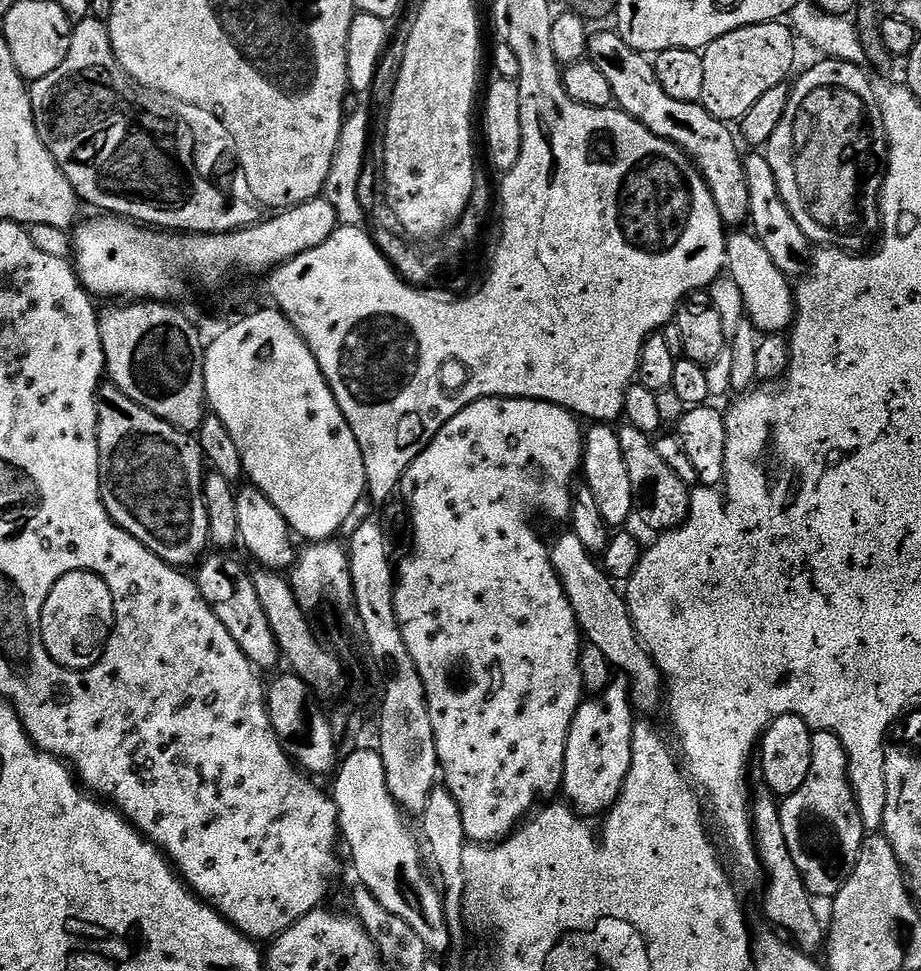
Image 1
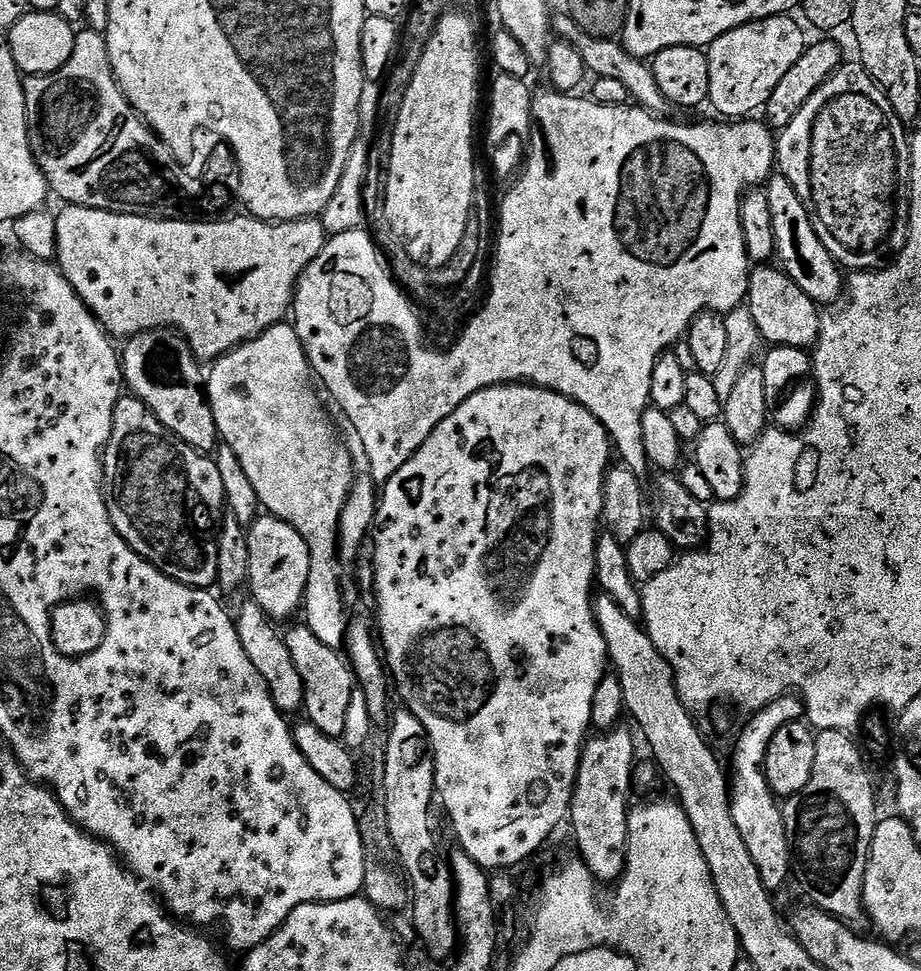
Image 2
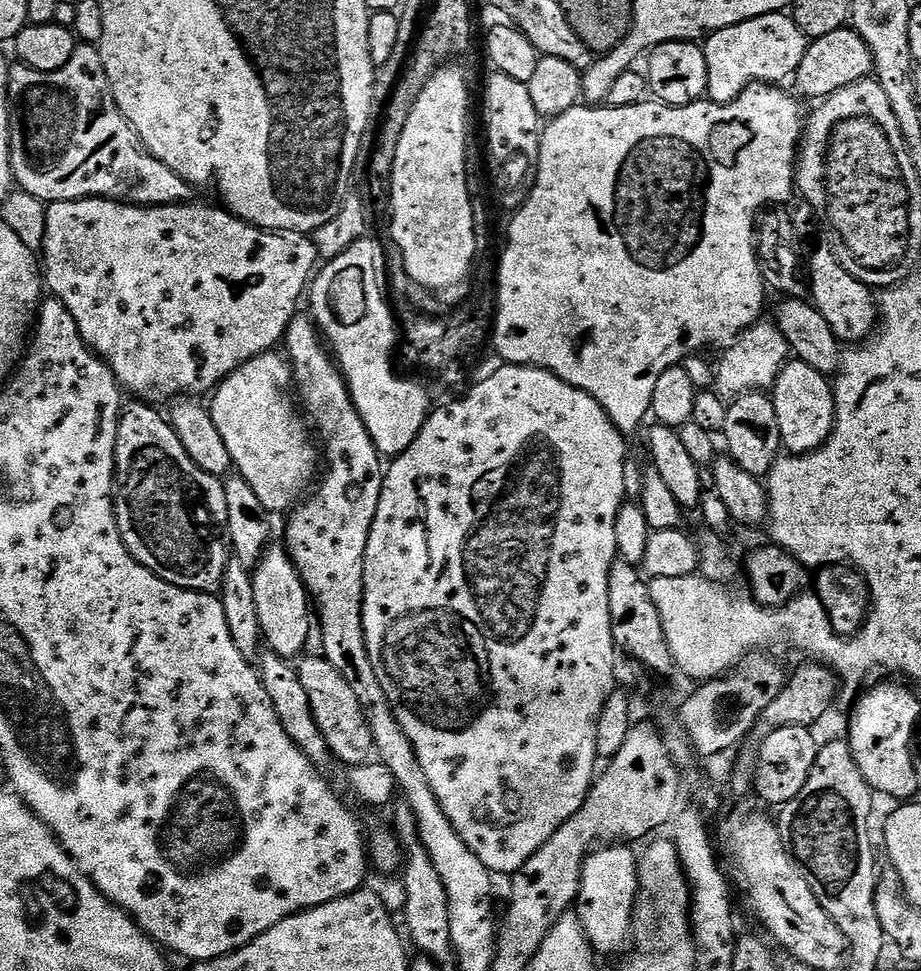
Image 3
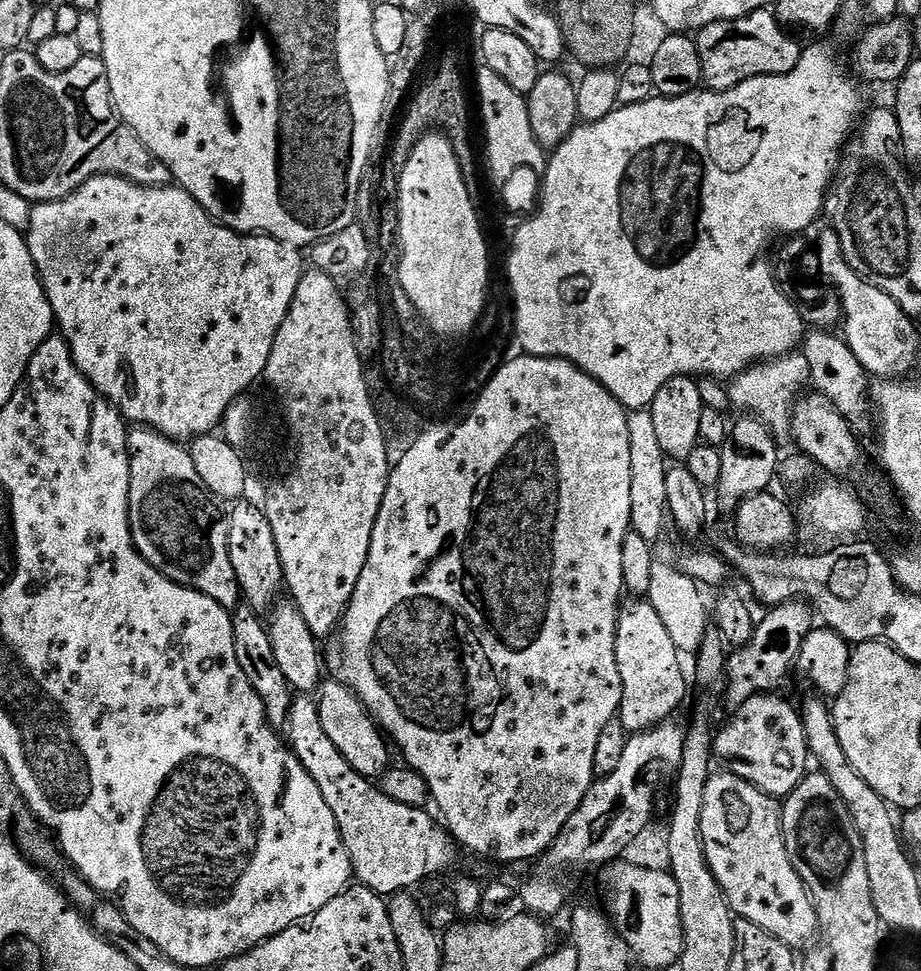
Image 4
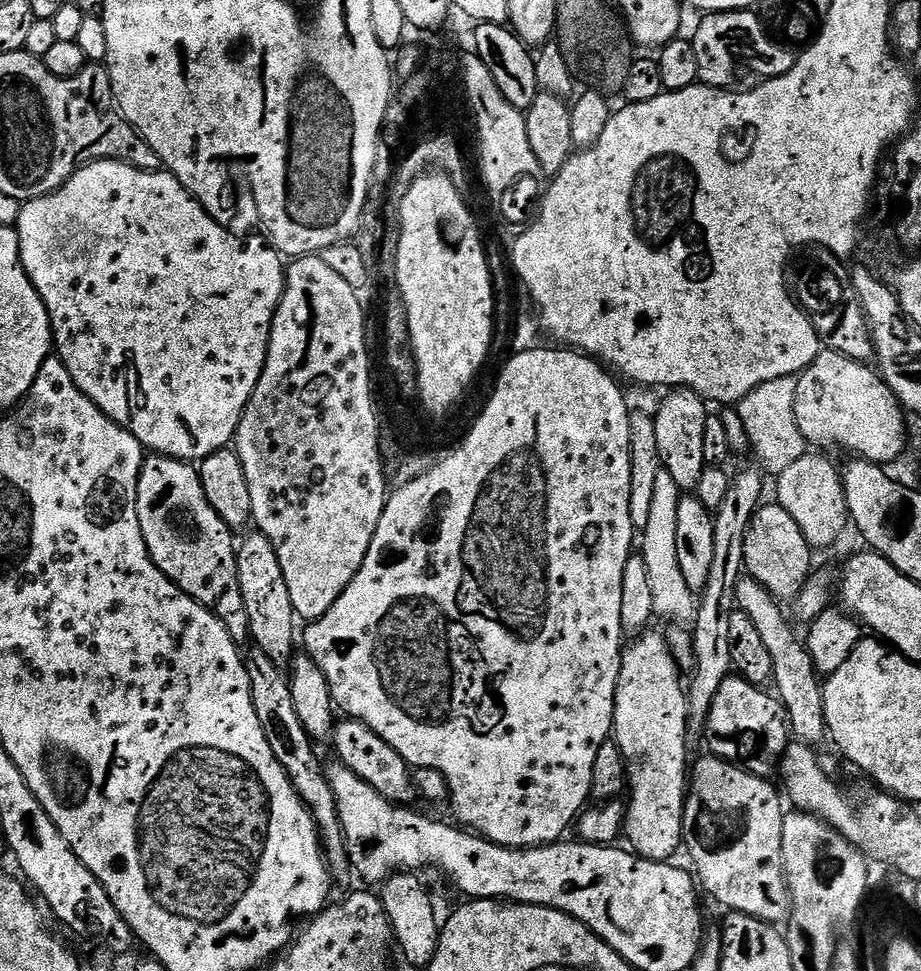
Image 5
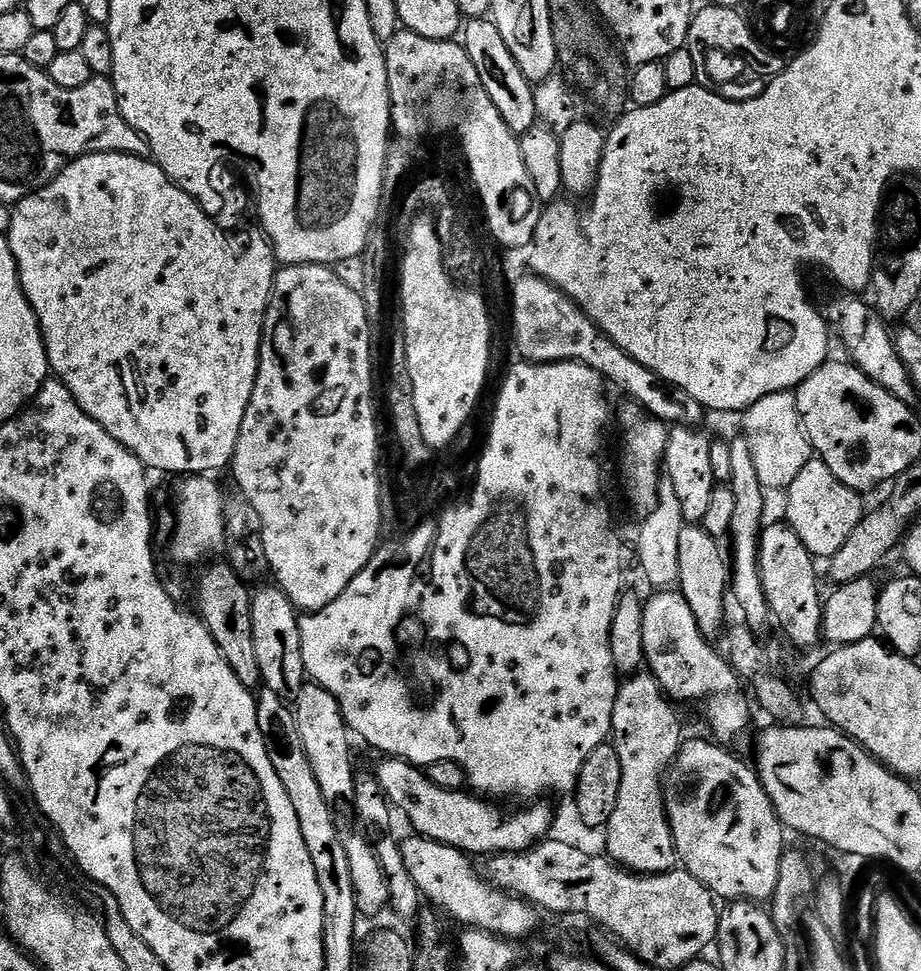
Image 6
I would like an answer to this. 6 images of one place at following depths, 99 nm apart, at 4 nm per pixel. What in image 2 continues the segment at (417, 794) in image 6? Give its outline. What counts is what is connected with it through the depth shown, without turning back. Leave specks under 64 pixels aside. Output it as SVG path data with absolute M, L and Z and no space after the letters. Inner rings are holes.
M297 624L288 632L285 631L283 640L294 658L294 666L298 666L298 675L302 677L303 711L308 712L307 723L318 726L318 730L322 730L322 734L327 736L343 737L350 696L358 687L358 681L353 676L347 659L337 649L323 646L322 642L319 642L318 638L314 637L309 628L303 624Z

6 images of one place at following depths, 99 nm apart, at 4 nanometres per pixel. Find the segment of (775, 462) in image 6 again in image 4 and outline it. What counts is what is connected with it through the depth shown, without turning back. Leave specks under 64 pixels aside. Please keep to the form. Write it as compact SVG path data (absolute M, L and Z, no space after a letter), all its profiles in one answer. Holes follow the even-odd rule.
M799 351L788 353L777 360L761 361L735 377L728 386L733 409L761 420L777 441L787 441L792 433L792 409L802 384L810 379L808 360Z

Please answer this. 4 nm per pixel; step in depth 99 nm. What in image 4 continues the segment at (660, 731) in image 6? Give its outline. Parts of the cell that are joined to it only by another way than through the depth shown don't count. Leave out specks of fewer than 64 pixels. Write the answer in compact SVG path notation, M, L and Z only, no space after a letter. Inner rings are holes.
M629 597L617 611L615 654L618 674L622 674L622 702L618 721L629 733L656 728L665 720L673 719L680 708L688 684L684 681L684 668L680 665L682 653L674 646L662 618L644 598Z

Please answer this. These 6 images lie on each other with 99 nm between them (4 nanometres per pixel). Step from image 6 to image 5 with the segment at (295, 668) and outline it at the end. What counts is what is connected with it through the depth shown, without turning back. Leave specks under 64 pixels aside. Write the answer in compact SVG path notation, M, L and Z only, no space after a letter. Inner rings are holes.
M259 530L253 531L237 549L238 580L242 589L242 600L250 618L250 640L257 649L266 654L271 662L279 666L291 665L298 648L298 617L290 602L290 590L286 590L286 578L274 554L272 544Z

